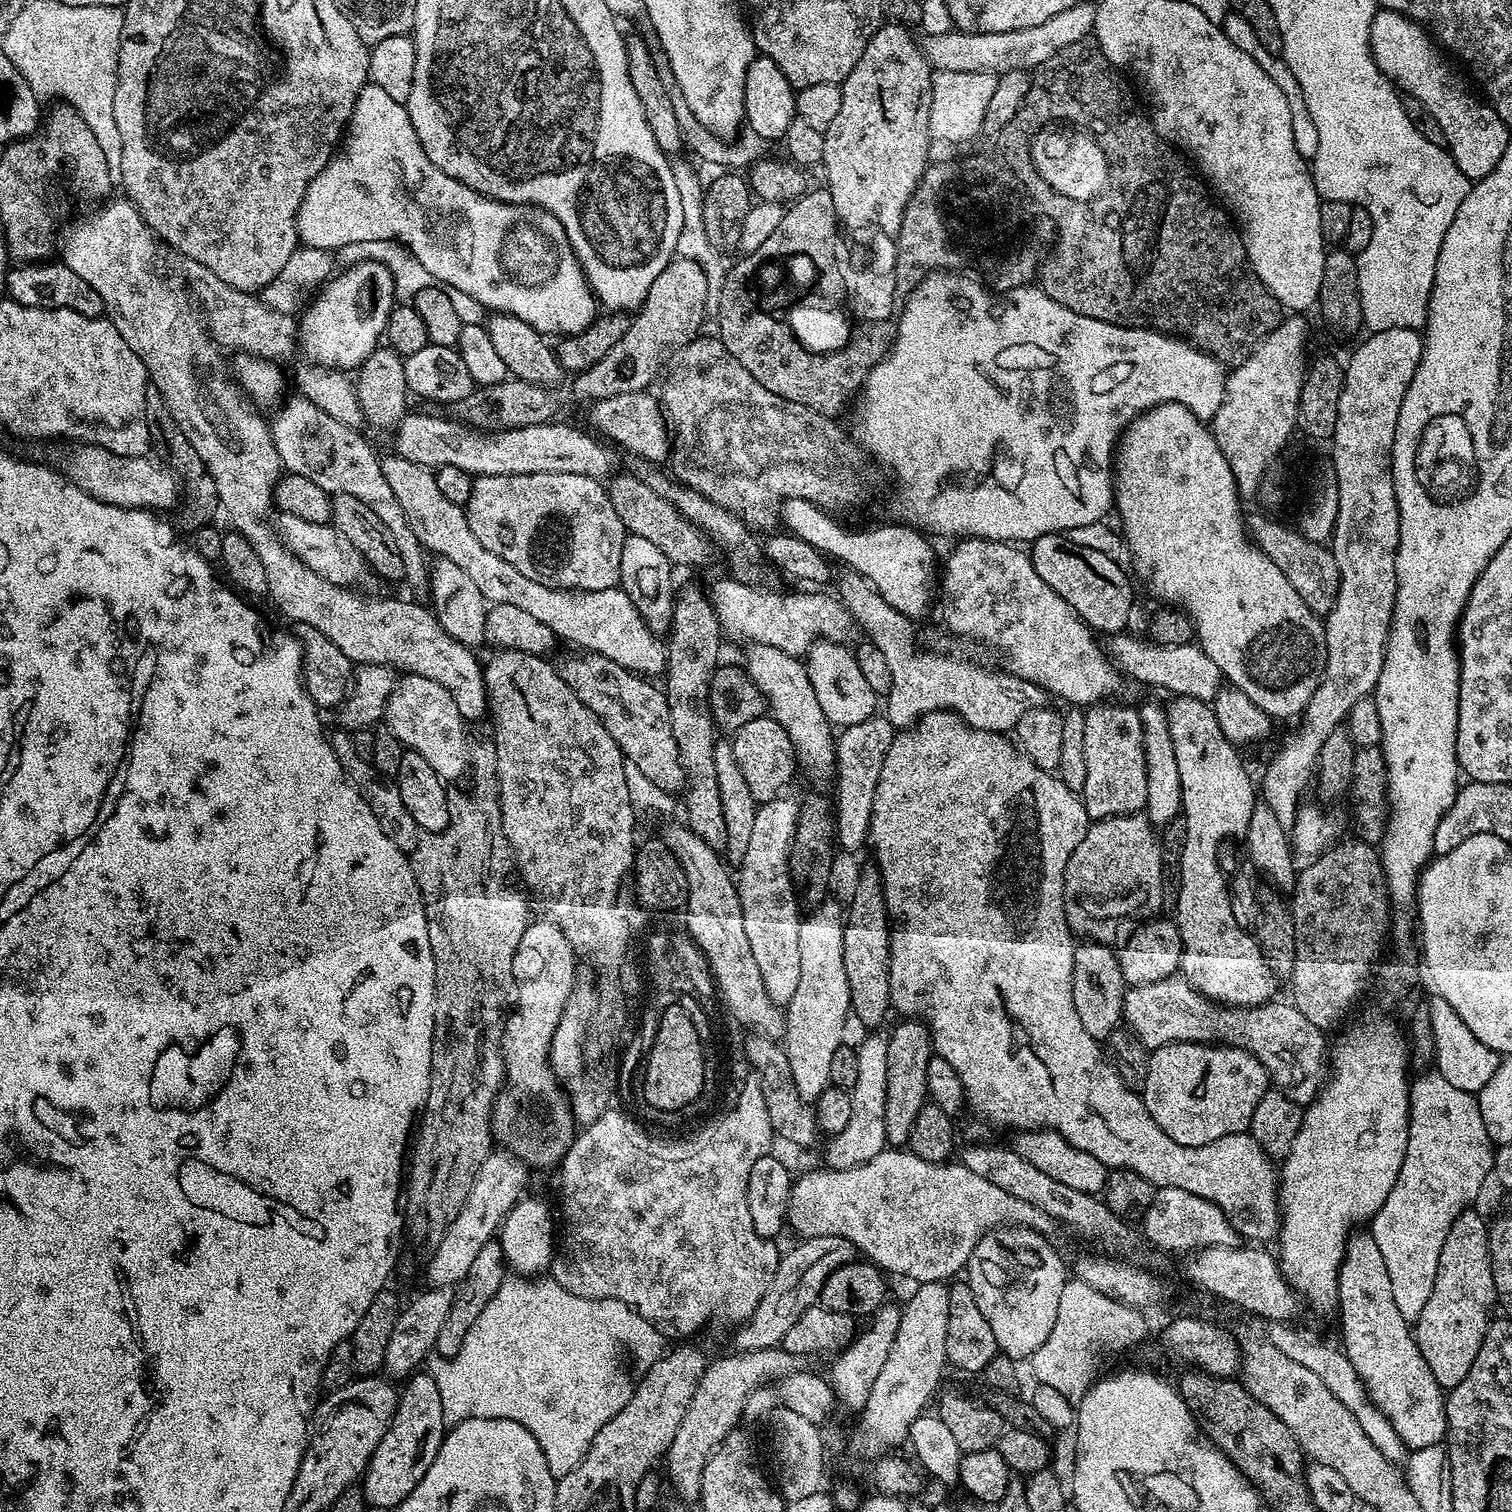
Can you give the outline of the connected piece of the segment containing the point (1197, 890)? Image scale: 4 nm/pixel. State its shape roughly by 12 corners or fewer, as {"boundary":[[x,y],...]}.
{"boundary":[[1176,696],[1180,972],[1278,984],[1220,869],[1258,788],[1211,703]]}

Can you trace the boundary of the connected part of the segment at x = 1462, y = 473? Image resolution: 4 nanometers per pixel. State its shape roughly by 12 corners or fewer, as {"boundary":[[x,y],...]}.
{"boundary":[[1428,416],[1415,474],[1439,516],[1480,492],[1472,424]]}

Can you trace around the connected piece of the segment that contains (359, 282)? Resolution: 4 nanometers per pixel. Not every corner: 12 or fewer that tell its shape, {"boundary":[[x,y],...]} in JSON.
{"boundary":[[373,260],[333,275],[298,320],[299,351],[359,369],[398,303]]}

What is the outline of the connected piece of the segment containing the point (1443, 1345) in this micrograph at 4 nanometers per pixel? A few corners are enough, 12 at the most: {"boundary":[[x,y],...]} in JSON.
{"boundary":[[1469,1206],[1414,1322],[1444,1390],[1470,1374],[1497,1303],[1488,1224]]}

